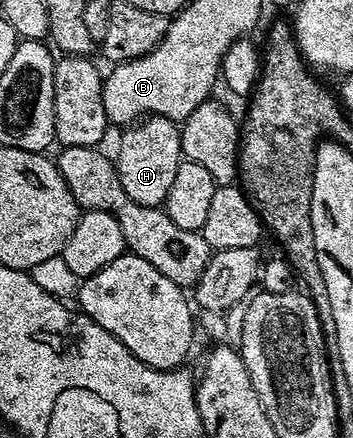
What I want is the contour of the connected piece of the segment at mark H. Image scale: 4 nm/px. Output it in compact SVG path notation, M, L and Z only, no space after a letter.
M150 114L123 132L126 133L118 144L116 167L124 194L132 202L140 202L140 206L157 208L165 205L172 190L172 182L176 178L176 170L184 159L179 125L169 120L167 116Z

